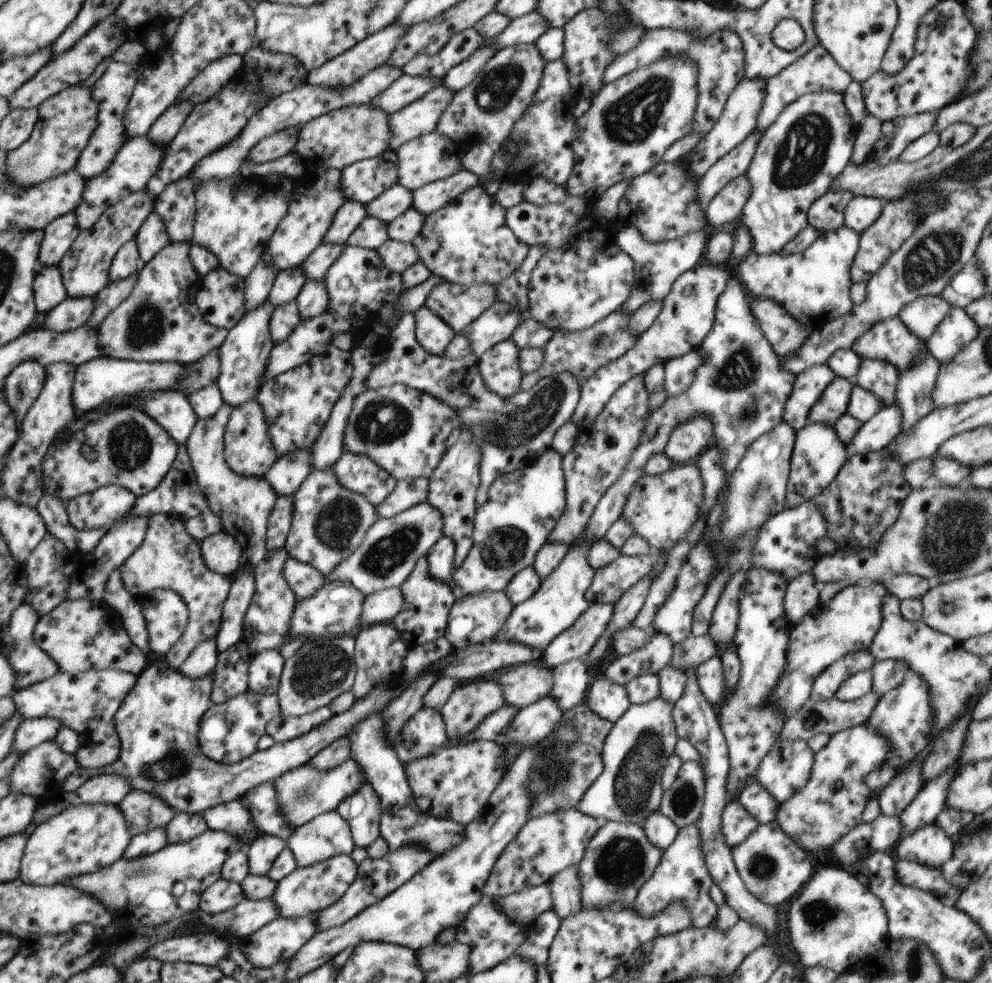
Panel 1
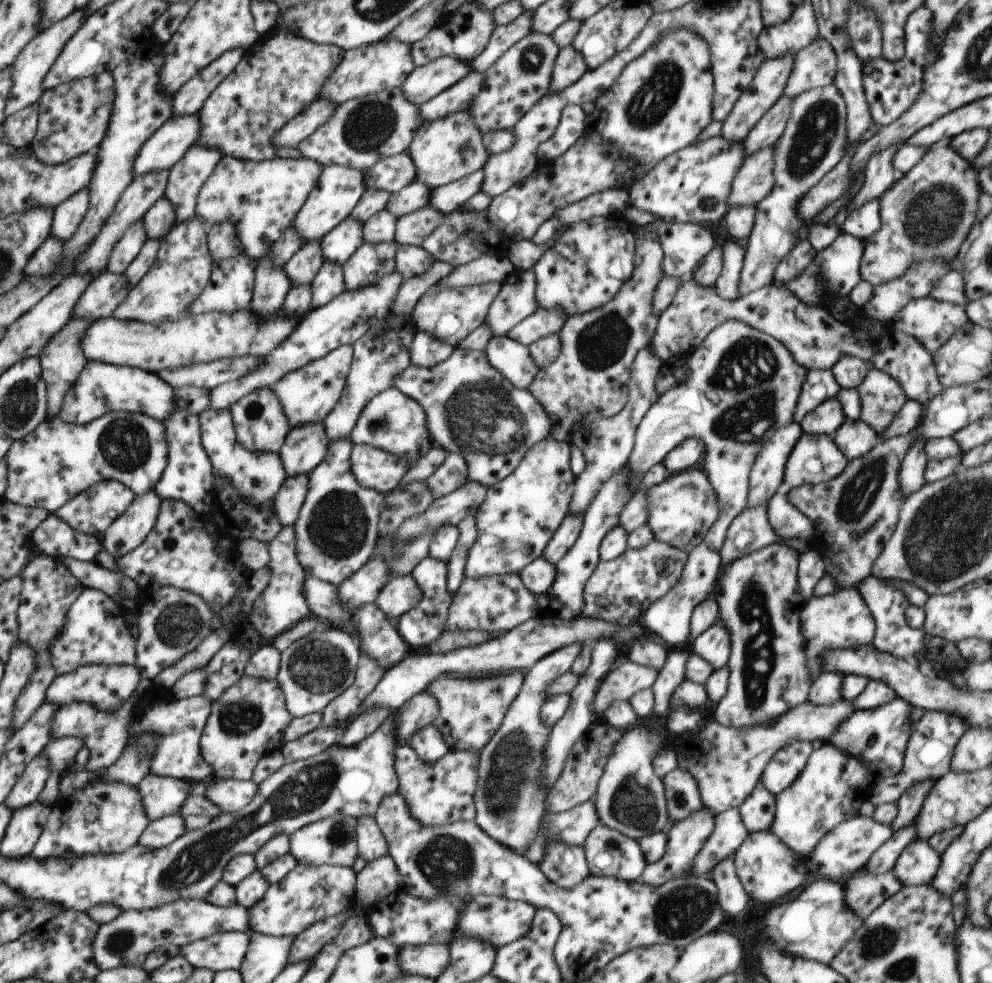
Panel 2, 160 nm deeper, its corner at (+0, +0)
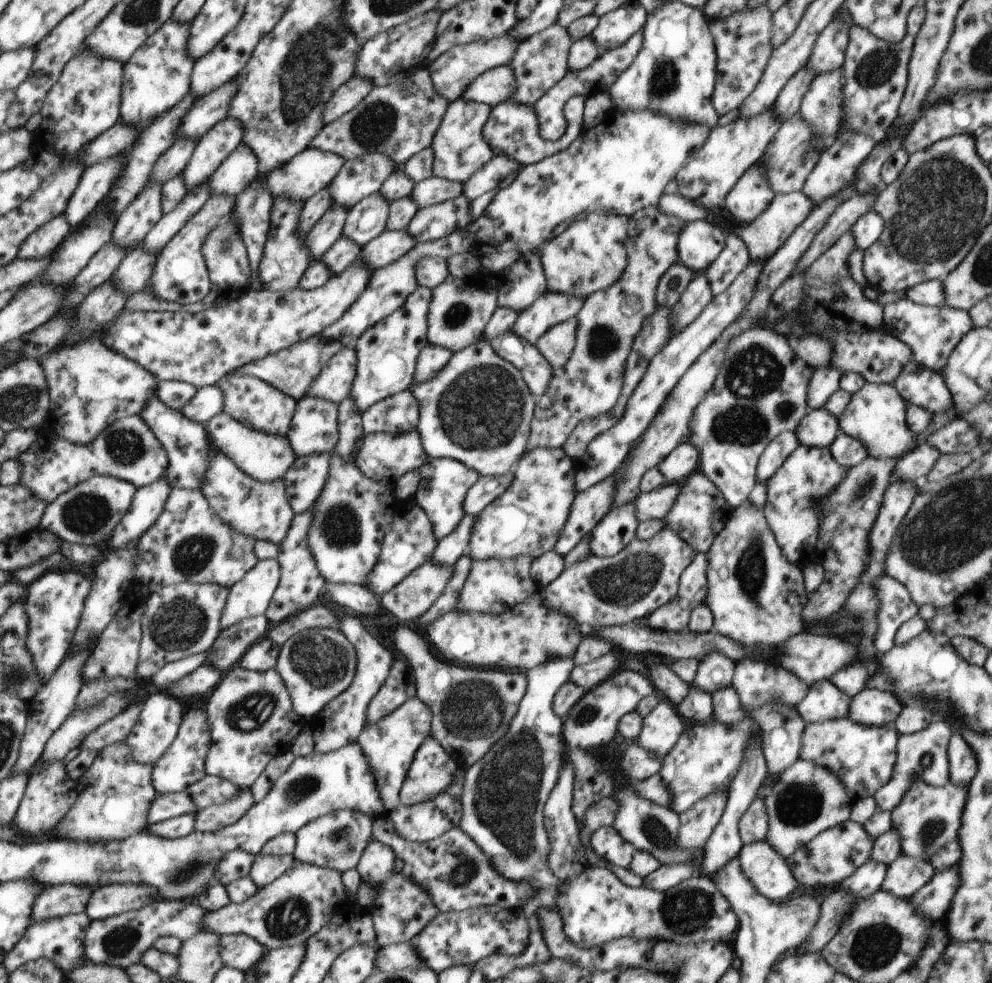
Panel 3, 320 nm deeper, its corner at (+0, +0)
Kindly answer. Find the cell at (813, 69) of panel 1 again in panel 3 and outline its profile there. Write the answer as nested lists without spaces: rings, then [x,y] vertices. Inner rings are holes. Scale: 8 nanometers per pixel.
[[[840,7],[840,12],[816,38],[812,54],[805,65],[814,76],[842,69],[849,42],[848,32],[853,25],[850,12],[846,7]]]

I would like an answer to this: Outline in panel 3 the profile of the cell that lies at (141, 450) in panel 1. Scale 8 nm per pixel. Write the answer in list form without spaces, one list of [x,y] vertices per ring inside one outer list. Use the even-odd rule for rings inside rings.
[[[139,415],[116,420],[111,427],[104,428],[90,444],[72,444],[70,440],[64,440],[42,428],[32,446],[16,460],[21,467],[18,484],[26,486],[36,498],[44,500],[47,505],[52,504],[70,488],[94,476],[116,477],[136,485],[139,489],[163,479],[168,468],[168,456],[162,442]]]

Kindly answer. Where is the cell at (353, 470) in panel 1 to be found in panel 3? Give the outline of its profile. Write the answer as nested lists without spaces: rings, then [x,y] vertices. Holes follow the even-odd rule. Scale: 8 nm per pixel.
[[[417,430],[400,434],[378,432],[363,437],[362,445],[356,454],[355,464],[357,468],[370,480],[382,483],[385,486],[394,488],[395,483],[407,474],[420,469],[428,458],[421,444],[420,434]]]

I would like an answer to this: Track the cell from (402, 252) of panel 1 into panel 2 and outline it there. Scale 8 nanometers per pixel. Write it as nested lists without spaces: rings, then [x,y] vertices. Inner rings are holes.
[[[400,245],[395,256],[396,268],[405,279],[422,275],[435,263],[435,258],[422,246]]]

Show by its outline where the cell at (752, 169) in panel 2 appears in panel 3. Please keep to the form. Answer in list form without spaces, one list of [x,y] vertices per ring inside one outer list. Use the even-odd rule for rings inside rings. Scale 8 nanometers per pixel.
[[[796,112],[792,118],[788,118],[784,124],[781,124],[776,136],[766,146],[766,150],[764,150],[764,154],[760,156],[758,162],[762,162],[766,166],[766,178],[768,178],[775,195],[803,190],[804,182],[806,182],[807,177],[814,170],[814,166],[819,160],[818,152],[810,154],[808,160],[804,156],[812,136],[814,136],[812,128],[808,124],[804,124],[804,118],[800,118],[800,113]]]

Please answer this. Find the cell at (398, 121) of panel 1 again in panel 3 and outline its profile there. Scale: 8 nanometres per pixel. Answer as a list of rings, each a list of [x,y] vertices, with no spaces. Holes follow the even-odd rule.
[[[505,65],[480,74],[468,88],[462,92],[462,100],[478,102],[496,107],[516,92],[516,78],[511,66]]]

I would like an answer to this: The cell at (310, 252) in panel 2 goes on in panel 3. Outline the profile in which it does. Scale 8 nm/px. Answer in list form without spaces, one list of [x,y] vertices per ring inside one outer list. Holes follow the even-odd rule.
[[[342,206],[330,208],[306,234],[304,246],[308,246],[312,254],[310,265],[314,264],[314,261],[321,261],[324,254],[342,237],[348,212],[349,210],[344,210]]]

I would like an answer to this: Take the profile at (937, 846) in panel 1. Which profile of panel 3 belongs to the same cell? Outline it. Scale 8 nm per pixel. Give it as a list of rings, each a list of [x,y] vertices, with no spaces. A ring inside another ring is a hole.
[[[898,856],[887,868],[881,890],[892,896],[912,897],[934,876],[931,860],[918,860],[916,856]]]

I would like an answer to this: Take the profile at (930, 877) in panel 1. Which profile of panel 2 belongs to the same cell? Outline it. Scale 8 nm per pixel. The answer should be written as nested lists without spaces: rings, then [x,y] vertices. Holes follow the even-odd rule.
[[[862,871],[849,876],[848,880],[843,882],[843,899],[859,919],[865,919],[879,904],[901,888],[902,885],[892,871],[878,876],[864,874]]]

